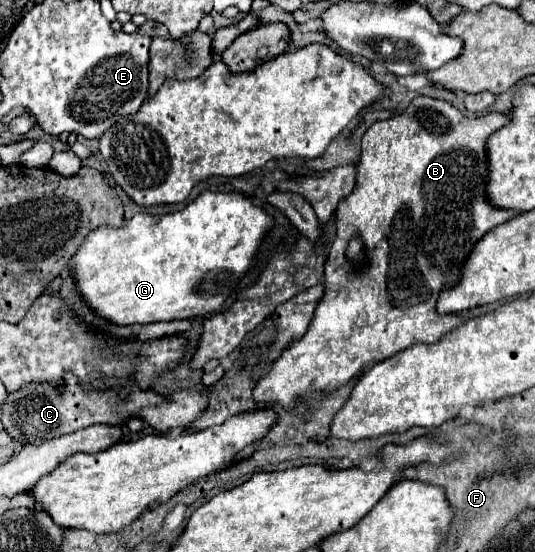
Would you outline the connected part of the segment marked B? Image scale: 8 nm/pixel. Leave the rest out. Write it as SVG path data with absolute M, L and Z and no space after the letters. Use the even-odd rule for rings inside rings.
M416 96L402 114L374 122L368 128L362 138L356 188L340 202L336 212L336 236L326 260L324 296L316 306L304 338L284 348L272 368L254 386L252 398L256 402L276 402L286 410L294 410L296 404L304 400L312 408L320 408L326 394L350 382L364 366L382 362L418 342L438 342L444 334L464 322L458 314L438 314L436 300L446 286L458 282L466 256L484 232L518 214L514 210L496 210L484 194L486 140L508 122L508 116L500 112L462 116L462 112L446 100ZM356 234L360 234L366 244L368 266L362 270L352 270L352 264L346 258L346 246Z

